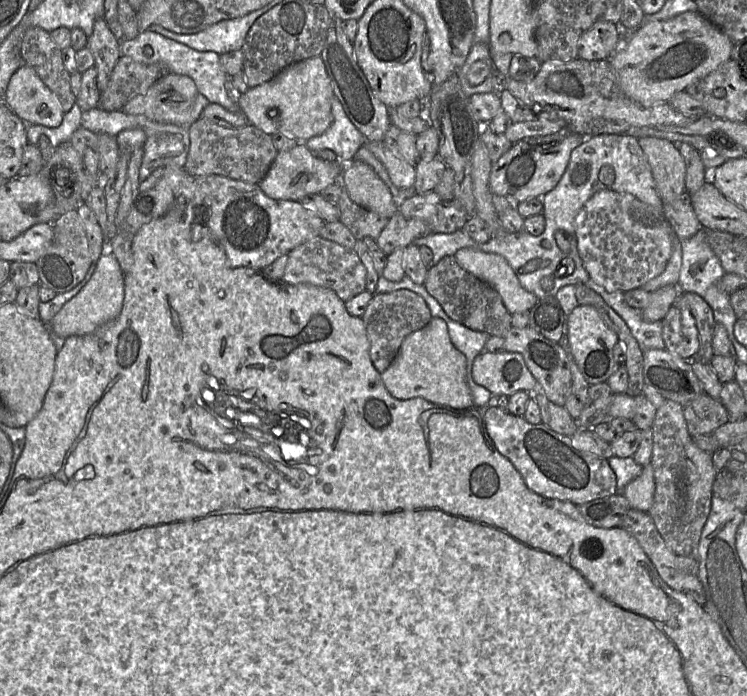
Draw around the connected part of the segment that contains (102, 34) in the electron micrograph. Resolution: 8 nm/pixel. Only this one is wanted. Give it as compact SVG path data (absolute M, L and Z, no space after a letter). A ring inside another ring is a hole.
M102 17L95 20L93 32L87 37L86 48L95 59L97 86L102 92L106 89L111 73L121 56L120 41L110 31Z

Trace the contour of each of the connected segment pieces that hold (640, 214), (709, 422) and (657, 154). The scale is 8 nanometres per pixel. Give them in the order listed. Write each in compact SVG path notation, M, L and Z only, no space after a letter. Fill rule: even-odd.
M596 192L575 218L577 250L589 277L608 291L641 288L658 276L672 254L672 226L653 206L632 194Z
M706 393L698 395L683 406L683 413L692 438L699 435L711 435L728 421L728 413L722 403Z
M657 137L638 138L663 202L687 197L686 165L676 144Z

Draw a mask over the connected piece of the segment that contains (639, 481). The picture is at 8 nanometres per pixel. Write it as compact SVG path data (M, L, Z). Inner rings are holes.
M650 463L643 466L641 474L628 483L622 490L623 496L632 509L648 513L655 493L653 468Z

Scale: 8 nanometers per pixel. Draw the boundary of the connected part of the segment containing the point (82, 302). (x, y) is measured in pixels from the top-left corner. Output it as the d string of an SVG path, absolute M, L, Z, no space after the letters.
M107 250L98 260L95 272L93 273L90 280L85 284L80 292L72 299L67 301L60 311L53 317L49 324L50 328L55 334L63 339L66 339L70 336L80 336L93 333L99 327L113 321L119 316L123 307L124 297L124 273L121 270L120 264L114 254Z

